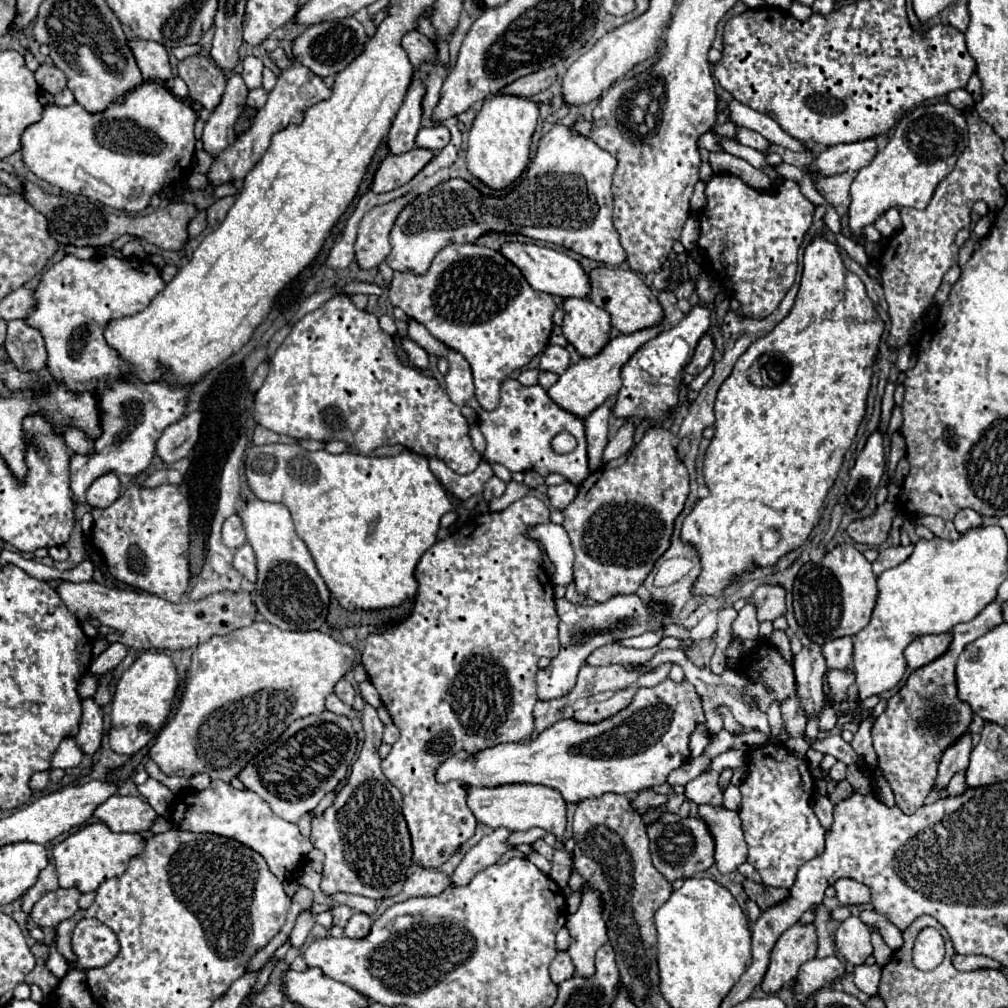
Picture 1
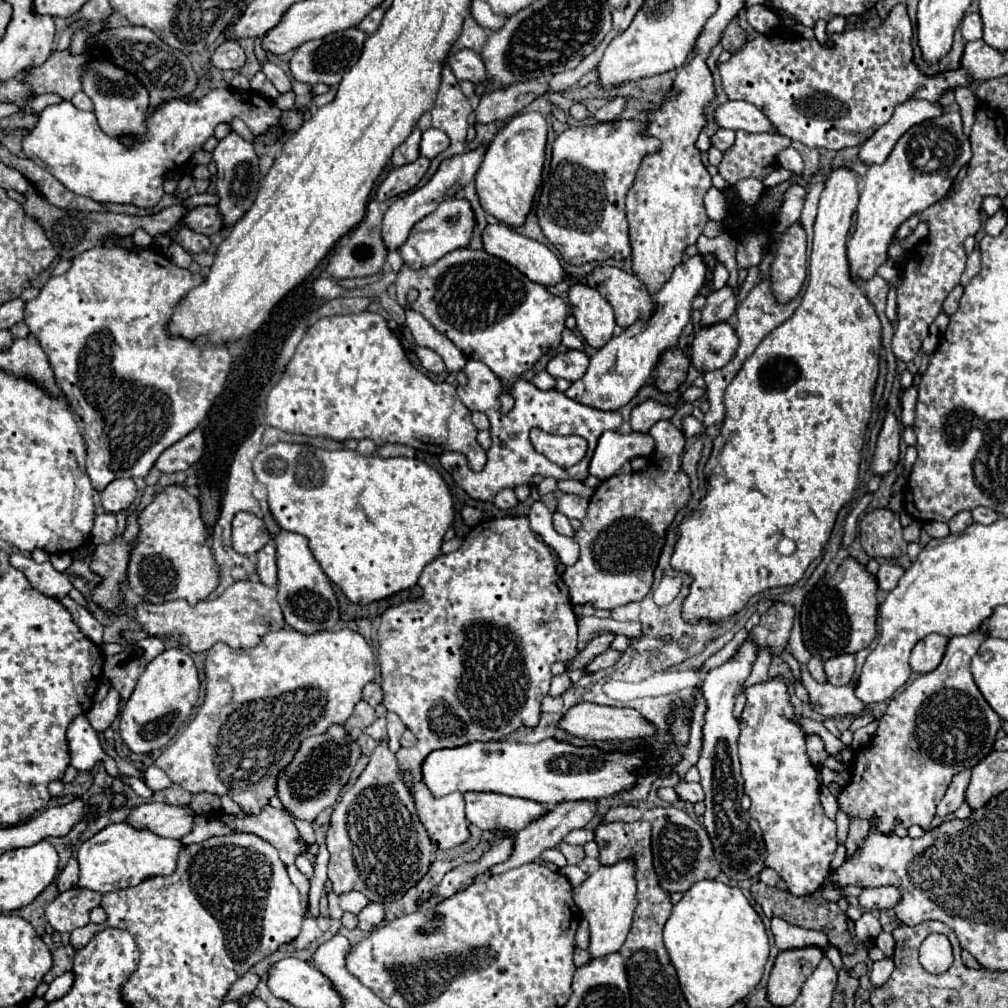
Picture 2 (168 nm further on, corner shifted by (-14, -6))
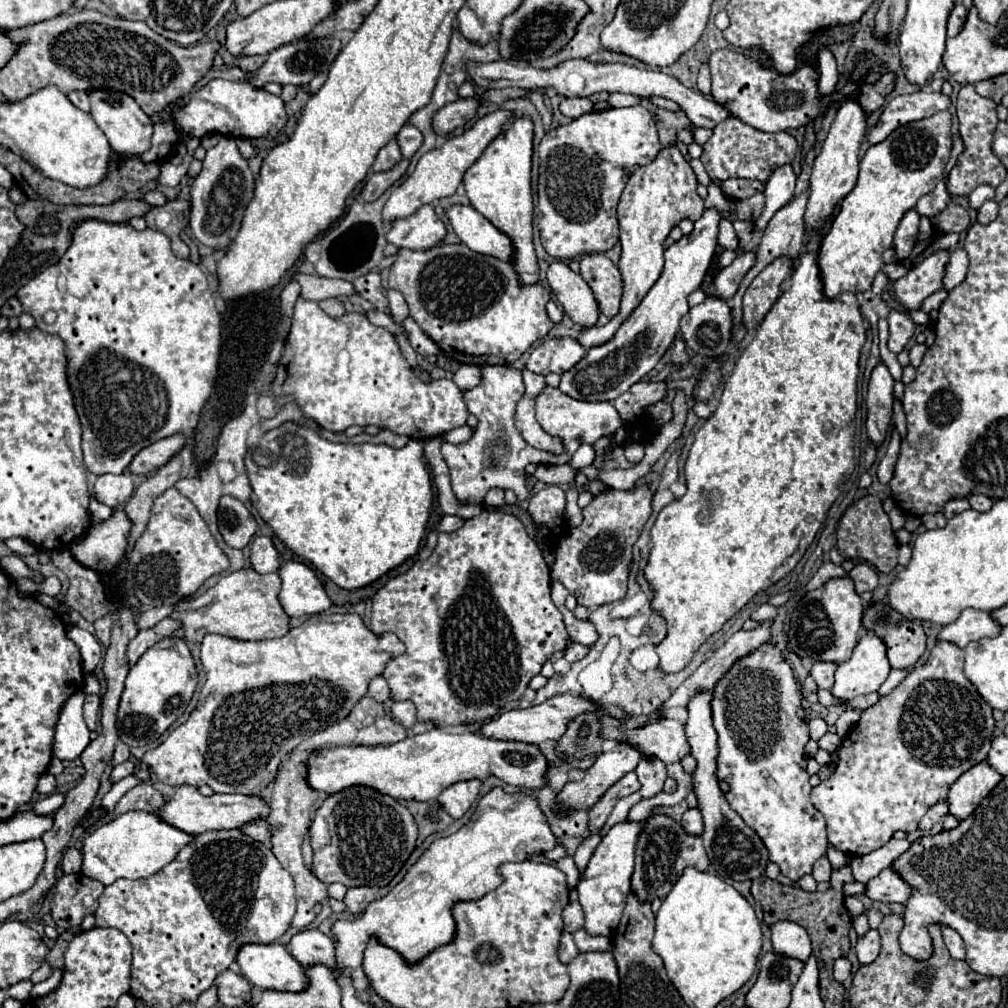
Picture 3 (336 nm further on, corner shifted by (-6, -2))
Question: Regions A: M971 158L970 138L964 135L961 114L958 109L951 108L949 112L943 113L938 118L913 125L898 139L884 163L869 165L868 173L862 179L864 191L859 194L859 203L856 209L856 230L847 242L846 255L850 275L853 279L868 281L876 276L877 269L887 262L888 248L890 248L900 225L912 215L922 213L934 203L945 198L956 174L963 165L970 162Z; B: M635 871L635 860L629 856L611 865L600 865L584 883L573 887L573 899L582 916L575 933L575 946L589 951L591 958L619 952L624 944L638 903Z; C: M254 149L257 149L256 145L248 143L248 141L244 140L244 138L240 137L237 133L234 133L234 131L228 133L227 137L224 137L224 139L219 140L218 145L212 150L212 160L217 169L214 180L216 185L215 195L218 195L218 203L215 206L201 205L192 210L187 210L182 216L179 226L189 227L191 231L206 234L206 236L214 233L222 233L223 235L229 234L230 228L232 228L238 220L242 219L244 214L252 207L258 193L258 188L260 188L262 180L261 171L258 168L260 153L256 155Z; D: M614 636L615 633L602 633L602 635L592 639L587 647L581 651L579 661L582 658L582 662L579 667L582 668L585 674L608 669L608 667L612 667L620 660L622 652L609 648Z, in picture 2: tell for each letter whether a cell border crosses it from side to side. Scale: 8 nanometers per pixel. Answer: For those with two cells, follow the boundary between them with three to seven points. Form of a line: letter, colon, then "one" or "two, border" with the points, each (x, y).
A: one
B: two, border (582, 917), (588, 923), (589, 942), (587, 949)
C: two, border (215, 205), (217, 214), (222, 221), (222, 232)
D: two, border (609, 648), (596, 654), (582, 669)

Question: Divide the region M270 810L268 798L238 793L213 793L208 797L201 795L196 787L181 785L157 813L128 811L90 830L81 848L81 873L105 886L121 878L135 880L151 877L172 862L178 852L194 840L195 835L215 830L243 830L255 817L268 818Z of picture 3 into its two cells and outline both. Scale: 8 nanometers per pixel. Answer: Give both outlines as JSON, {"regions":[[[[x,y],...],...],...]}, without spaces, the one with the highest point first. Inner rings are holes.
{"regions":[[[[190,785],[177,787],[176,793],[157,811],[159,819],[168,823],[171,827],[176,827],[180,831],[185,831],[192,836],[200,835],[208,831],[241,829],[251,823],[255,817],[266,817],[270,813],[271,807],[268,798],[258,796],[213,793],[211,796],[204,796],[199,793],[198,788]]],[[[134,810],[115,818],[90,830],[81,848],[82,875],[105,886],[121,878],[135,880],[151,877],[172,862],[178,852],[194,840],[194,836],[164,823],[157,813]]]]}

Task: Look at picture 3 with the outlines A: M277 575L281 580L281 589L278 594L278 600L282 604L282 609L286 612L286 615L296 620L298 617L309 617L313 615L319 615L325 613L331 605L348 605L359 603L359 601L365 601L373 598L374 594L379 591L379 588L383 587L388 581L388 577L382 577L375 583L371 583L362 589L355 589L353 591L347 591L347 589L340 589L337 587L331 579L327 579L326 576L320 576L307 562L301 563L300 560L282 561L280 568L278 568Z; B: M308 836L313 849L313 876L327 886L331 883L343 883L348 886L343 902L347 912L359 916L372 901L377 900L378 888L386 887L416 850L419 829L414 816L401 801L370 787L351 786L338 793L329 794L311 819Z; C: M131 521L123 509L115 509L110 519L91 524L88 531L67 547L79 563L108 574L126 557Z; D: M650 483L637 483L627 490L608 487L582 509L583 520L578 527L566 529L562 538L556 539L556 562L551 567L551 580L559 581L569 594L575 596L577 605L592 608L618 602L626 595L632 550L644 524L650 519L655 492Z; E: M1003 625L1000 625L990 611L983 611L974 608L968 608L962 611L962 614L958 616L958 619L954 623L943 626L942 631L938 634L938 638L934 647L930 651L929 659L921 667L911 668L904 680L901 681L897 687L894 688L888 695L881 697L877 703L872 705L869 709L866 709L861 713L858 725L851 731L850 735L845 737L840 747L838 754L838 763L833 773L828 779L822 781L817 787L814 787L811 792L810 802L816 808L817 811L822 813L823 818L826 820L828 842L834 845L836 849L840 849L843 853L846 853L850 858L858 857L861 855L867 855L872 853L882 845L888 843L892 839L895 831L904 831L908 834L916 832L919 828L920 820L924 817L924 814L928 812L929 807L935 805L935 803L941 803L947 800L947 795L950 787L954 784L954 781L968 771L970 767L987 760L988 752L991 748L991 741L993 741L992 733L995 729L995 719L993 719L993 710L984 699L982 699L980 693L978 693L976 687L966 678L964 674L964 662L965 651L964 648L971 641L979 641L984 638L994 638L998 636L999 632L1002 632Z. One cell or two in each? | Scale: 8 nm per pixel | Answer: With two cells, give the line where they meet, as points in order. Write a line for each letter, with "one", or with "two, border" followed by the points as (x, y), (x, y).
A: two, border (320, 576), (322, 586), (333, 603)
B: two, border (348, 888), (367, 885), (377, 889)
C: one
D: one
E: two, border (937, 640), (954, 642), (963, 648)

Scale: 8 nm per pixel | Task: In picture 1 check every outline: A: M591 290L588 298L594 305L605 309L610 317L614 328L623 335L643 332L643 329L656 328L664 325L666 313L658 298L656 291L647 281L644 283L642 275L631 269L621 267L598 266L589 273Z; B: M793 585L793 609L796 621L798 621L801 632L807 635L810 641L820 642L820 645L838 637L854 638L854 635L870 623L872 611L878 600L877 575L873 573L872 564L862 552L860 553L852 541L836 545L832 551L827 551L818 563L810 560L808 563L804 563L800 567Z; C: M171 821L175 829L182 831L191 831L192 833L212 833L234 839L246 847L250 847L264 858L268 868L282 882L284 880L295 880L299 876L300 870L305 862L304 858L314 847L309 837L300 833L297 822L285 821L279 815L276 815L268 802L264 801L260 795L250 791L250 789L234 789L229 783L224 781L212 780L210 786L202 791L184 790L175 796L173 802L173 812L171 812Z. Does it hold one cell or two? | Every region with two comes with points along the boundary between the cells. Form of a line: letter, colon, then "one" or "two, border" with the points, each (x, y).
A: one
B: one
C: one

